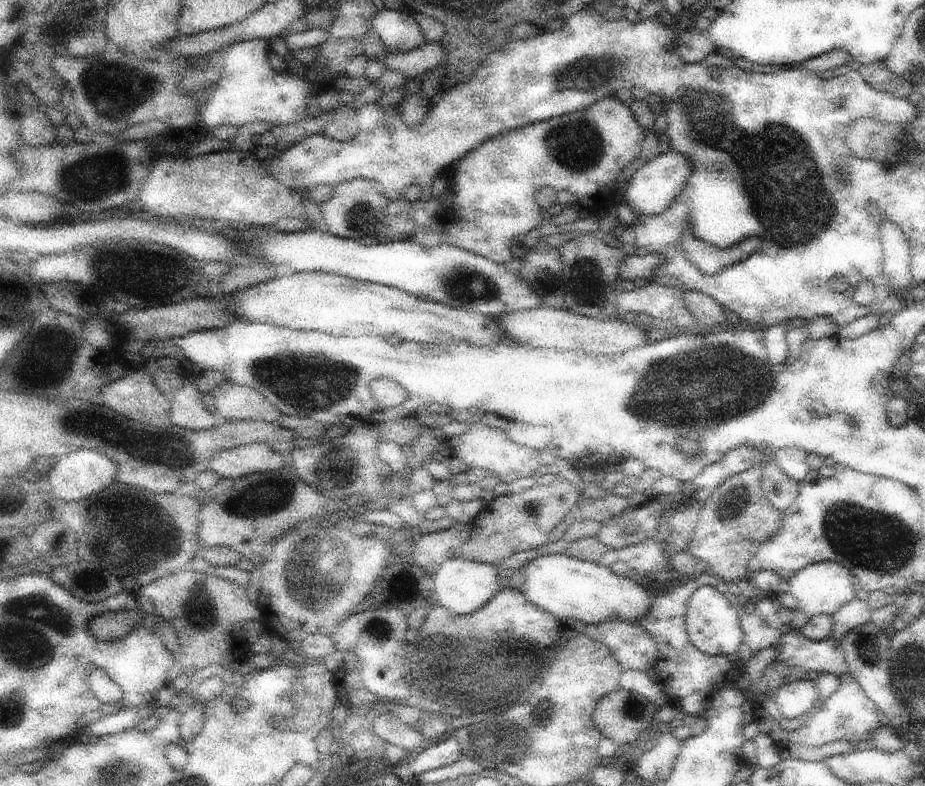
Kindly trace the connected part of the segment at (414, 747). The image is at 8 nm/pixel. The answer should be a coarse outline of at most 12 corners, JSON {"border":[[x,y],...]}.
{"border":[[392,713],[374,721],[374,732],[411,755],[427,744],[416,727]]}

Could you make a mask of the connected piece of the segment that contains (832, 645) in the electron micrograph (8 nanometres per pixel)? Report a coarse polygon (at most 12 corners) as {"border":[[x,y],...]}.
{"border":[[792,627],[770,649],[774,662],[841,676],[847,662],[830,636]]}

